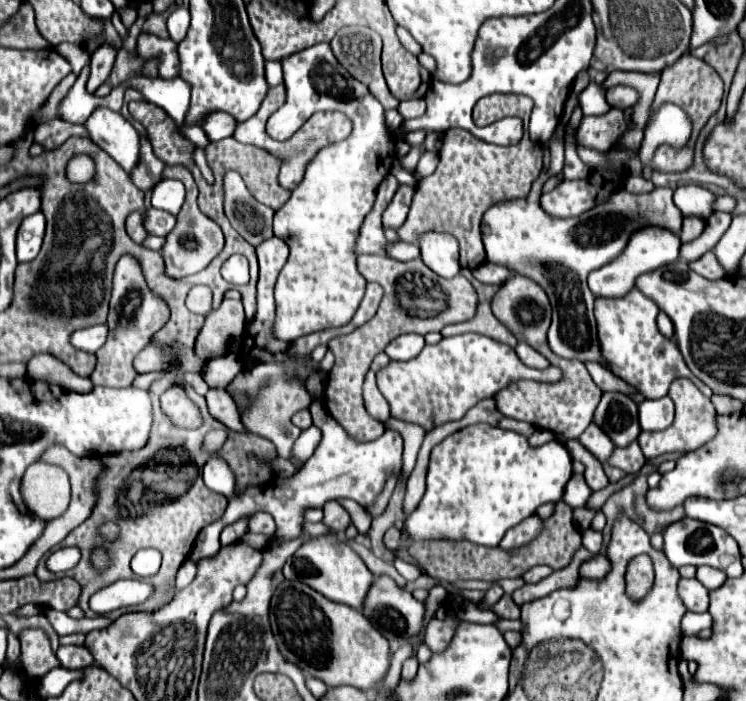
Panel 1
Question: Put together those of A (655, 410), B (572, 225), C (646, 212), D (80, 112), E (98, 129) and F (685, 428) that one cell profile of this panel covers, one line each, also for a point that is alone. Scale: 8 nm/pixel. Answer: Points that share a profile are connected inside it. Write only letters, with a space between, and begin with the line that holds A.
A
B C
D
E
F

